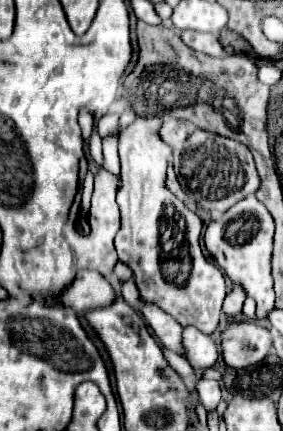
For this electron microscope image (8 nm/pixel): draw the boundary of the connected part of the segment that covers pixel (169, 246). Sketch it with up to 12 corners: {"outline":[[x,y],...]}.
{"outline":[[160,117],[118,137],[118,259],[142,303],[212,333],[224,273],[168,187]]}

